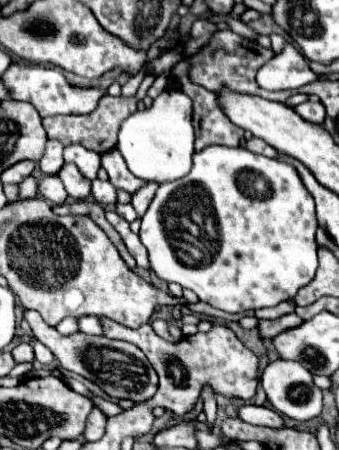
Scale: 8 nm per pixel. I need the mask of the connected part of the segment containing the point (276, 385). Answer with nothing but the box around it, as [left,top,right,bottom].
[261,360,323,422]

